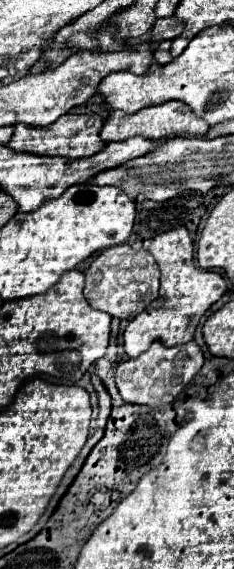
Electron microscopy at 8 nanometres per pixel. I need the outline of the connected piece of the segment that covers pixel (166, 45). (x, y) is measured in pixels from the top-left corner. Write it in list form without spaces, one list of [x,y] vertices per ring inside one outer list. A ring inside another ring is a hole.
[[[160,41],[158,43],[158,47],[156,47],[156,51],[154,51],[154,59],[158,61],[158,63],[170,63],[172,61],[172,55],[170,55],[170,45],[172,45],[172,41]]]

